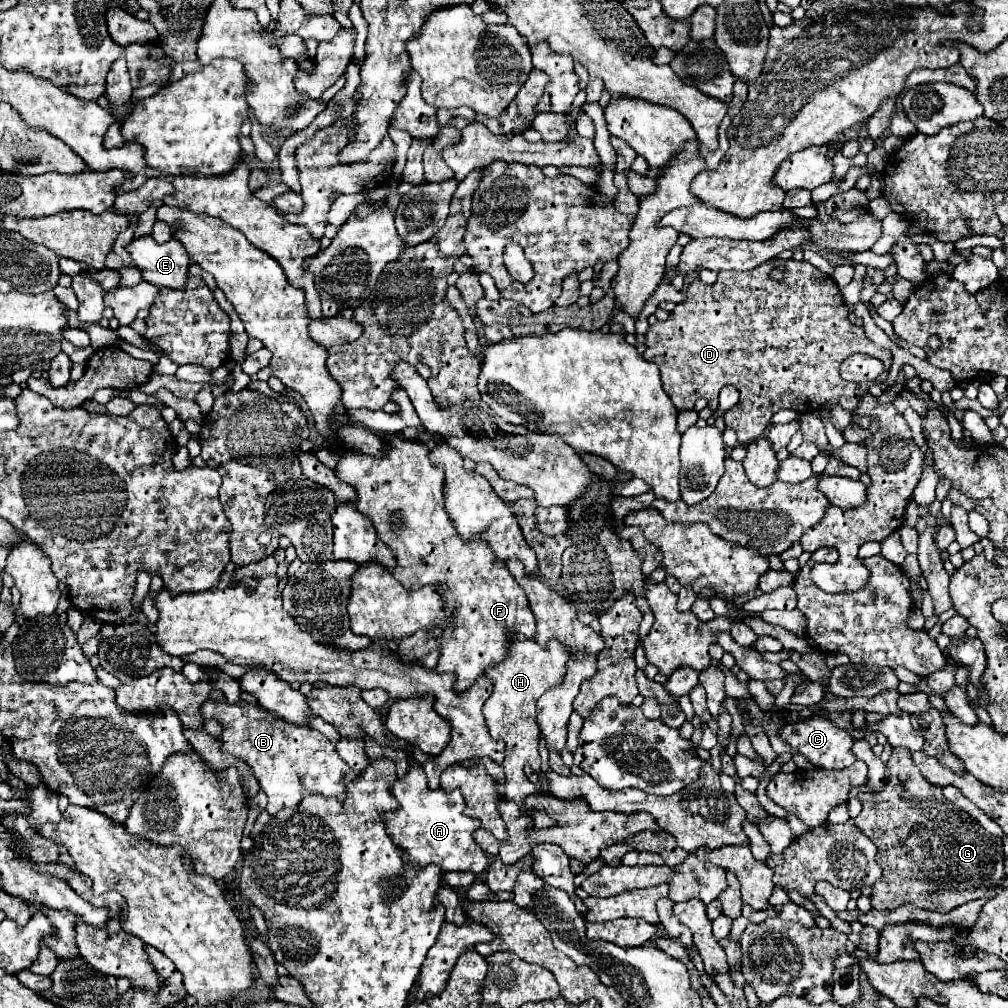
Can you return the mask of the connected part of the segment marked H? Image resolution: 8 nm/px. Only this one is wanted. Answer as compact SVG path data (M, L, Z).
M514 634L514 638L510 638L510 650L506 652L504 660L486 672L488 678L494 680L494 690L484 706L484 716L490 734L496 740L506 742L506 758L502 764L506 774L506 800L524 802L528 794L540 793L540 788L546 786L546 782L532 784L524 774L524 766L541 767L538 760L540 730L536 724L536 700L562 680L562 674L566 672L566 660L568 650L562 642L550 640L546 646L538 646L534 640Z

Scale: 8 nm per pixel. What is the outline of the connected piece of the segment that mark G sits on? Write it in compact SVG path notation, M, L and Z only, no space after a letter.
M894 748L886 764L890 778L882 792L860 792L862 812L854 826L878 848L882 878L874 884L872 908L892 910L902 904L950 912L996 888L1004 874L1002 840L988 834L956 804L948 802L942 788L930 786L912 762L912 752Z

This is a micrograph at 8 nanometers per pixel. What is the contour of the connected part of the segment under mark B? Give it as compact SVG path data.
M242 690L238 704L206 702L202 706L204 718L220 720L224 726L220 742L222 750L244 760L254 772L260 788L268 796L268 814L274 816L282 808L296 808L302 800L304 790L318 792L322 796L344 798L344 782L352 782L356 774L338 756L334 744L310 726L298 726L278 718L276 714L264 710L258 700Z

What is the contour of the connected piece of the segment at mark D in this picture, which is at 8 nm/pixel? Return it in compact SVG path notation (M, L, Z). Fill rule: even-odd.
M774 258L748 272L724 270L718 272L718 280L712 286L694 280L688 286L686 296L688 300L676 304L670 320L656 322L648 328L644 360L658 364L664 390L678 410L694 410L694 402L698 398L718 398L718 392L724 386L738 388L740 402L732 410L724 412L724 418L726 426L738 432L738 442L742 446L760 438L768 428L770 418L782 408L814 412L842 406L852 412L866 394L866 388L840 378L840 364L850 354L870 354L884 362L884 370L890 370L892 366L892 352L874 346L866 338L864 328L850 324L848 306L844 304L836 282L832 282L832 286L824 286L824 274L806 260L794 262ZM774 268L782 268L788 278L780 282L772 280L770 272Z

